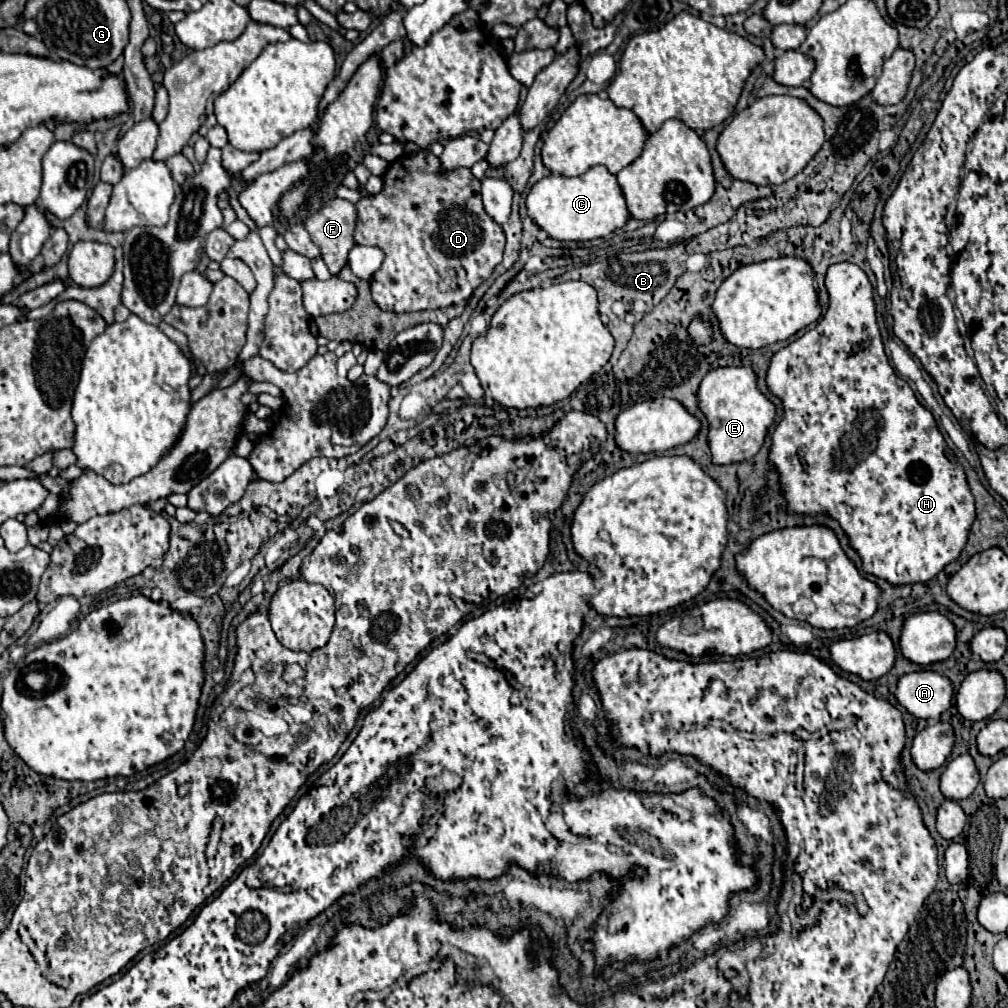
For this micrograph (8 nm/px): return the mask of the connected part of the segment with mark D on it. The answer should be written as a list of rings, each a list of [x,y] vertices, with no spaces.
[[[429,152],[401,156],[391,162],[383,176],[383,190],[375,196],[361,198],[357,206],[355,242],[379,246],[385,250],[385,262],[373,274],[371,294],[381,310],[417,312],[435,310],[451,304],[465,304],[473,290],[485,282],[493,268],[503,260],[503,228],[485,214],[479,198],[481,182],[467,168],[441,172],[441,162]]]

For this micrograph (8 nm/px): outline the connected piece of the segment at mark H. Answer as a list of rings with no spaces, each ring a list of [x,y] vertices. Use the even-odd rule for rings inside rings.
[[[851,262],[833,264],[827,270],[825,286],[829,290],[829,310],[825,312],[821,322],[813,330],[807,330],[801,338],[797,338],[791,344],[787,344],[787,346],[791,346],[789,350],[787,350],[787,346],[781,348],[771,358],[771,364],[769,364],[769,370],[767,370],[767,386],[769,386],[769,390],[775,396],[781,398],[783,408],[785,408],[785,416],[783,416],[783,420],[779,422],[779,426],[773,432],[773,446],[771,446],[769,460],[771,460],[773,466],[779,468],[781,486],[783,486],[785,498],[787,498],[787,508],[789,508],[789,496],[791,496],[791,512],[797,512],[797,514],[821,514],[823,512],[823,514],[829,514],[831,518],[839,520],[839,524],[847,532],[853,548],[863,558],[863,570],[865,572],[875,574],[879,578],[885,578],[891,584],[927,582],[937,572],[941,572],[949,562],[959,558],[959,554],[961,554],[961,550],[963,550],[963,546],[967,542],[969,528],[971,528],[971,524],[975,520],[973,494],[971,494],[971,490],[967,486],[967,478],[965,478],[963,466],[957,466],[957,460],[951,456],[951,452],[947,448],[947,442],[945,442],[943,434],[939,432],[933,414],[917,402],[915,392],[909,388],[909,384],[905,380],[901,380],[895,374],[895,370],[889,364],[889,358],[885,356],[881,334],[879,334],[879,326],[877,326],[877,316],[875,316],[873,286],[871,286],[867,274],[859,266],[855,266]]]

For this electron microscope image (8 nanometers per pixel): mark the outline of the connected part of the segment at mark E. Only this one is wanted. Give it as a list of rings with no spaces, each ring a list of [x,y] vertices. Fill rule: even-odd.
[[[727,366],[711,370],[699,386],[699,408],[709,420],[709,446],[713,464],[731,464],[753,458],[775,420],[775,404],[757,388],[755,372],[749,366]]]

